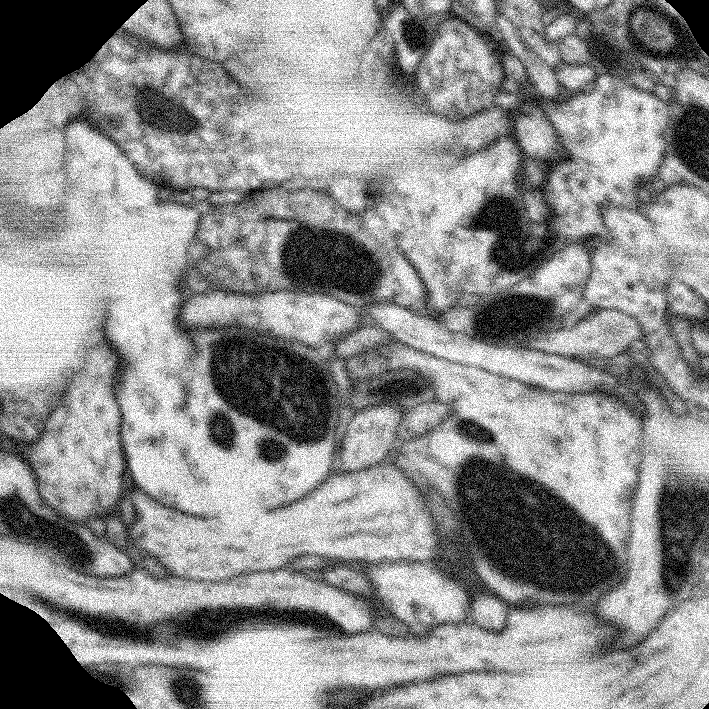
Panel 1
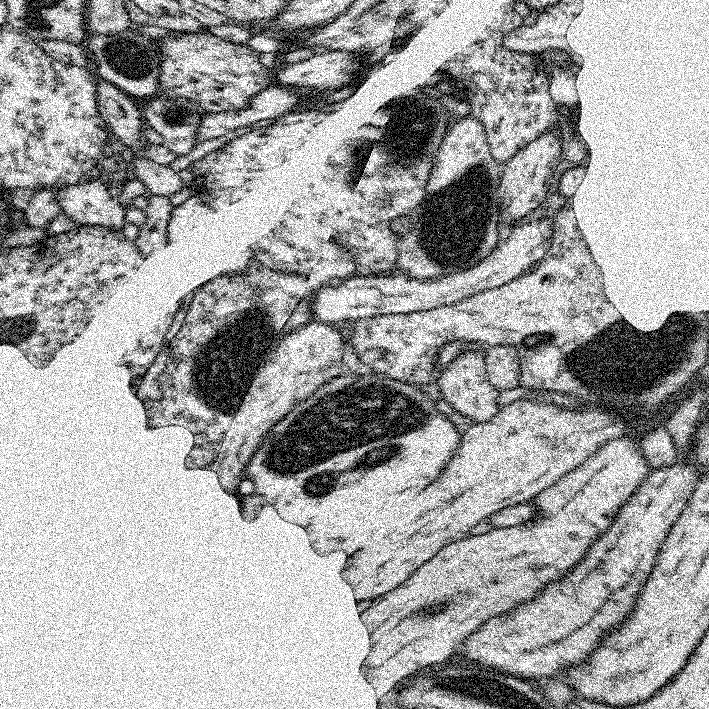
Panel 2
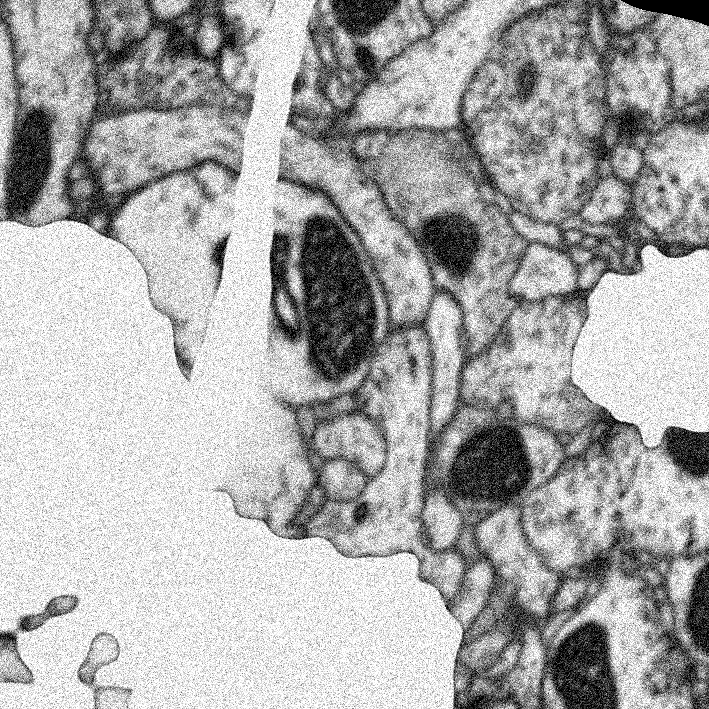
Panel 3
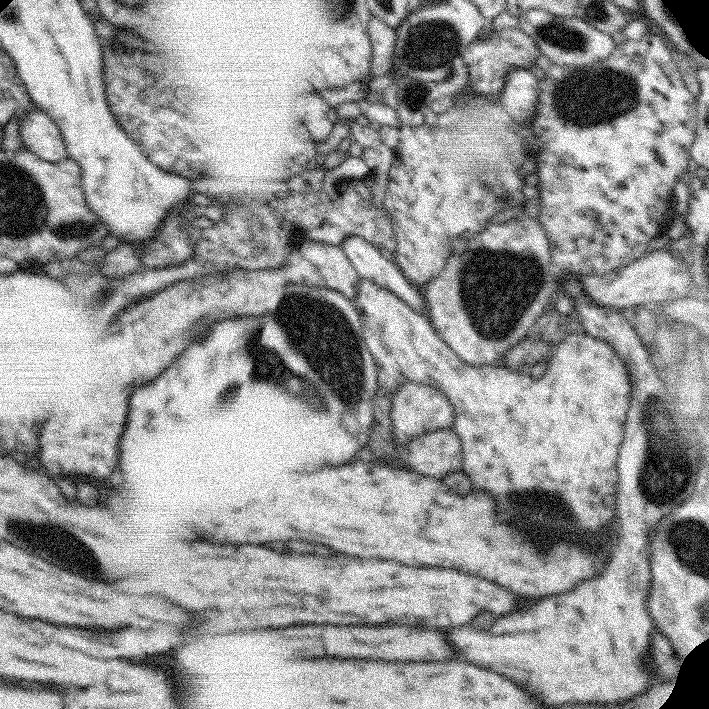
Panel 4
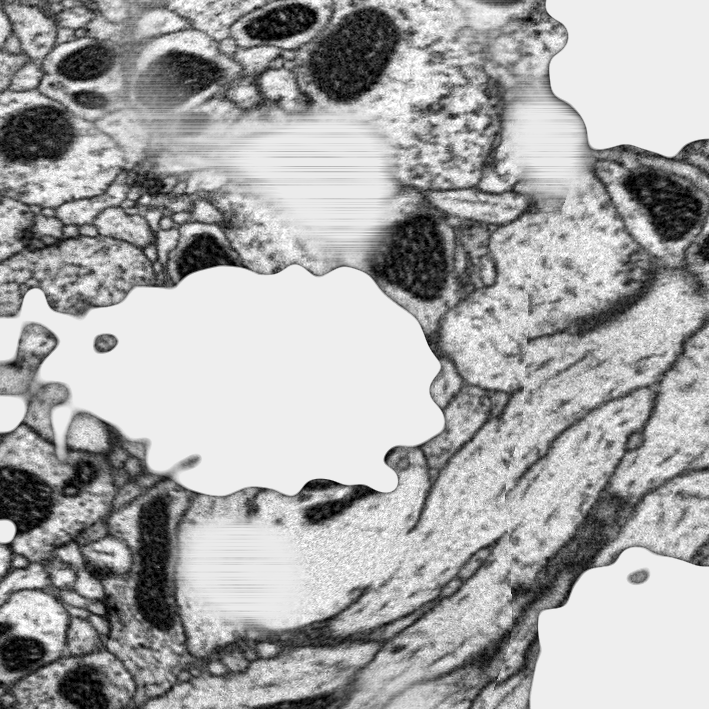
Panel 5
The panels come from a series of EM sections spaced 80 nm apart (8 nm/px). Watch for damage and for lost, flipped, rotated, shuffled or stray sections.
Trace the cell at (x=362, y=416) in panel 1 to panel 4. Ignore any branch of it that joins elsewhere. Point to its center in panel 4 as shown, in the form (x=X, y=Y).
(x=416, y=410)

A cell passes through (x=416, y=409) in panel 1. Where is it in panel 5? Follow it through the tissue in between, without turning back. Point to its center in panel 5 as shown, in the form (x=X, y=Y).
(x=469, y=409)

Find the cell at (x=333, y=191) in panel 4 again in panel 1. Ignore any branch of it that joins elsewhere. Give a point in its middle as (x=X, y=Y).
(x=349, y=193)

